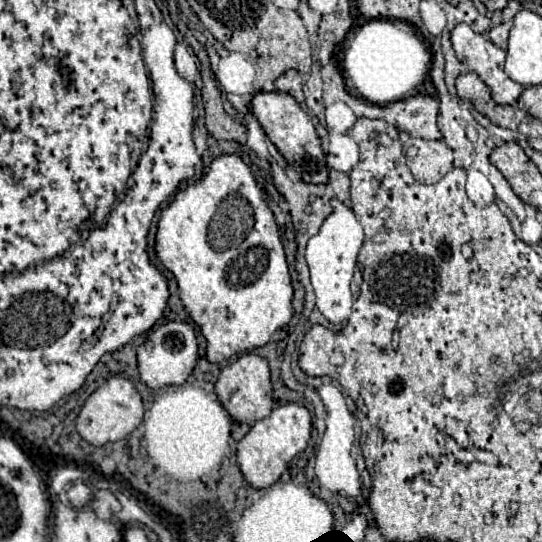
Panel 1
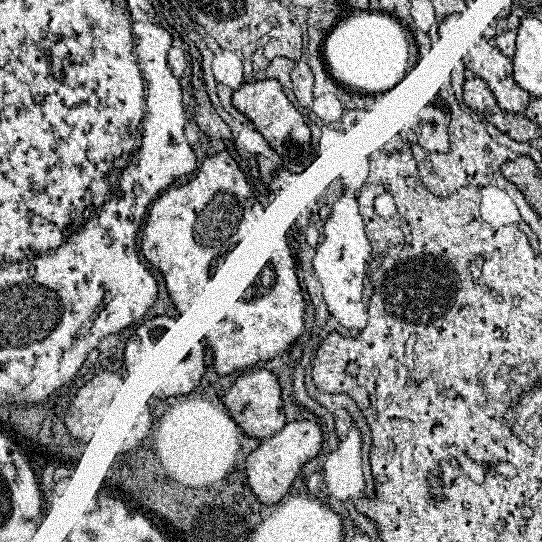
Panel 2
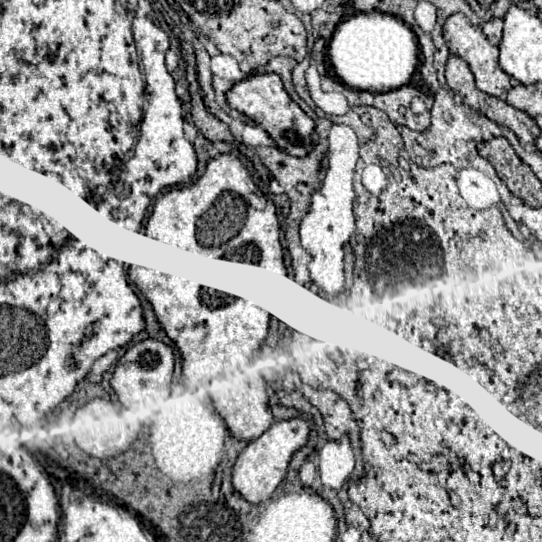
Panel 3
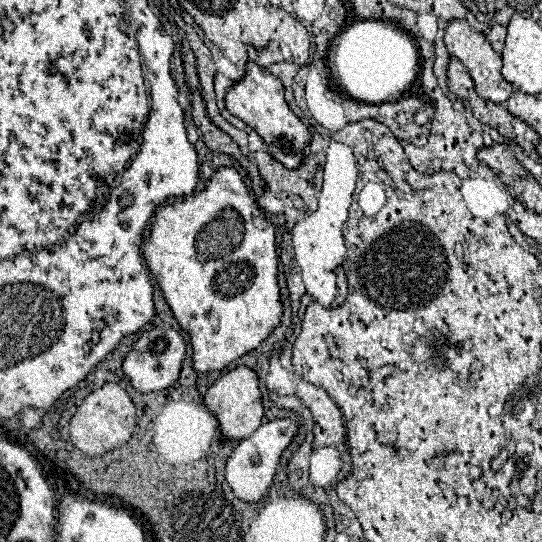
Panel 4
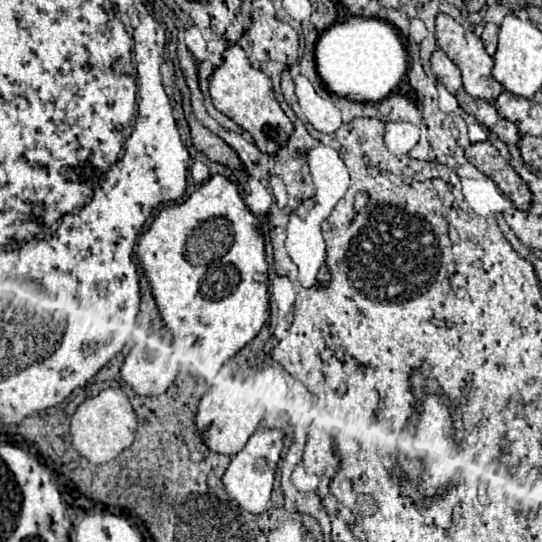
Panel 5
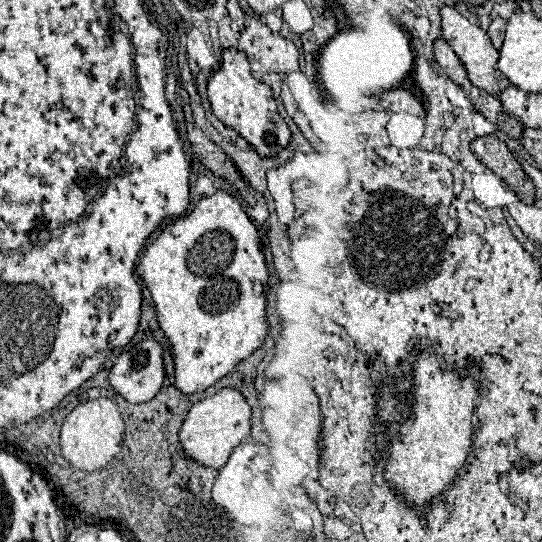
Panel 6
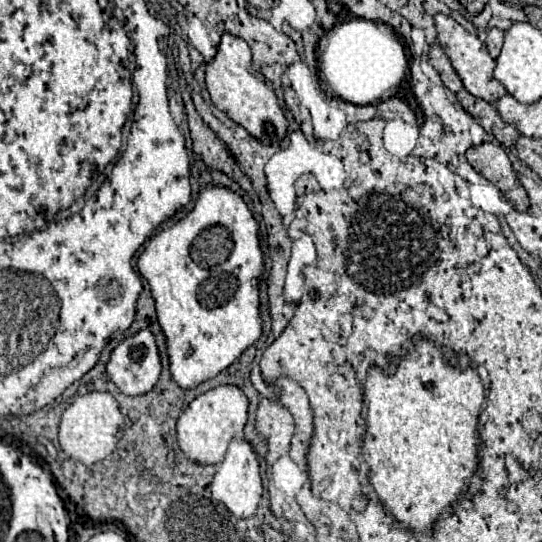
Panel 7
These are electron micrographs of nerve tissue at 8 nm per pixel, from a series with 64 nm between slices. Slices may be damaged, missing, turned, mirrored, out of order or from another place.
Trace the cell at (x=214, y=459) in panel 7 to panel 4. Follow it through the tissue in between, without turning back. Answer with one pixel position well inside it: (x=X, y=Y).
(x=236, y=398)

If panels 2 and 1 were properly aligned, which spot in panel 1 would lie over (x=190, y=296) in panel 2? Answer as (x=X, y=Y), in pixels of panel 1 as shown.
(x=199, y=303)

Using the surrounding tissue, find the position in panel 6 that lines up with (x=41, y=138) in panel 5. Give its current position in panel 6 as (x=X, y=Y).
(x=45, y=149)

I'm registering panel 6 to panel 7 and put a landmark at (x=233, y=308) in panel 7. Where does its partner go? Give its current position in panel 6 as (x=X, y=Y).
(x=231, y=317)

